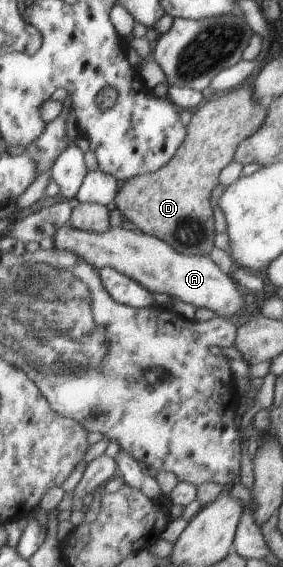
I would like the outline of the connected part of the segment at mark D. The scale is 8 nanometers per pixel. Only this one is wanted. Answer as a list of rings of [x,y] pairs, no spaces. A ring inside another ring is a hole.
[[[251,79],[240,88],[216,95],[192,114],[184,142],[164,168],[120,185],[114,202],[130,227],[156,236],[180,254],[196,256],[212,251],[216,236],[210,204],[212,190],[219,184],[220,172],[233,161],[240,143],[260,130],[266,120],[260,100],[252,96]]]

